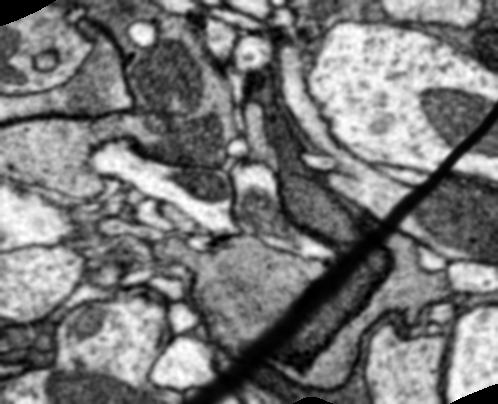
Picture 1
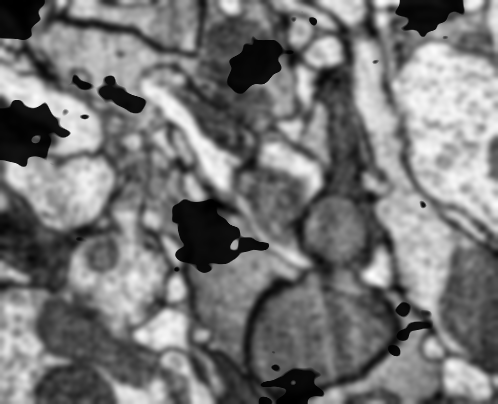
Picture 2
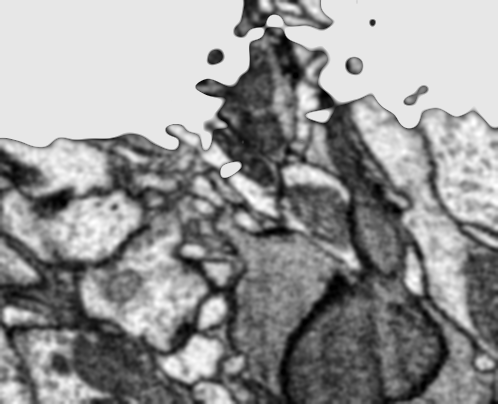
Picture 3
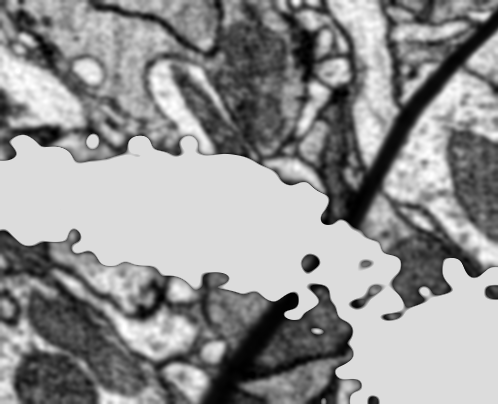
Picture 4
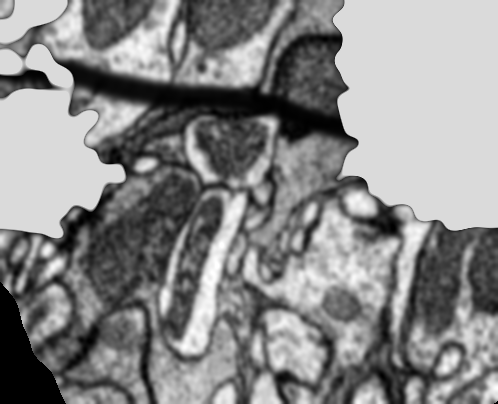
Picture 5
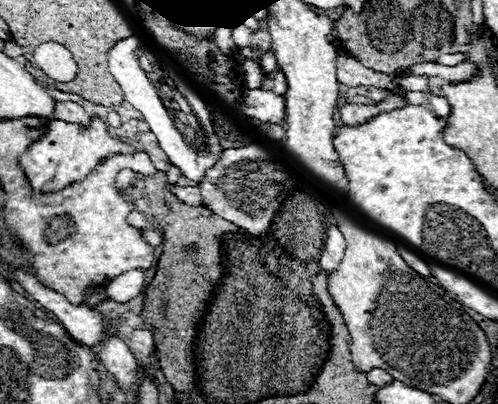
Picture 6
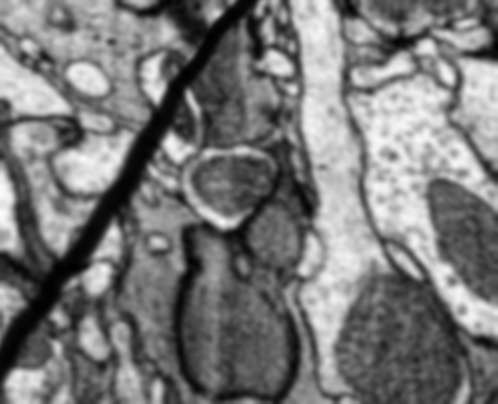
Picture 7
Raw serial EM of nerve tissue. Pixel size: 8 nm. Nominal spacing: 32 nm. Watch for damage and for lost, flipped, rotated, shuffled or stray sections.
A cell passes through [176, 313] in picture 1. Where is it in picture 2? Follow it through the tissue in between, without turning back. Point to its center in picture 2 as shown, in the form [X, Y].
[178, 289]

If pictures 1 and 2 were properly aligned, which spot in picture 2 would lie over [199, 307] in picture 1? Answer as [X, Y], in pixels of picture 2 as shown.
[189, 282]

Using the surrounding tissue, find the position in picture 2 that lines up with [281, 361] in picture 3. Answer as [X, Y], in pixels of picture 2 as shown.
[244, 337]

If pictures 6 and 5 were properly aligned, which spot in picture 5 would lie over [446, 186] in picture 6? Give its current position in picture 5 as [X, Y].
[70, 42]

